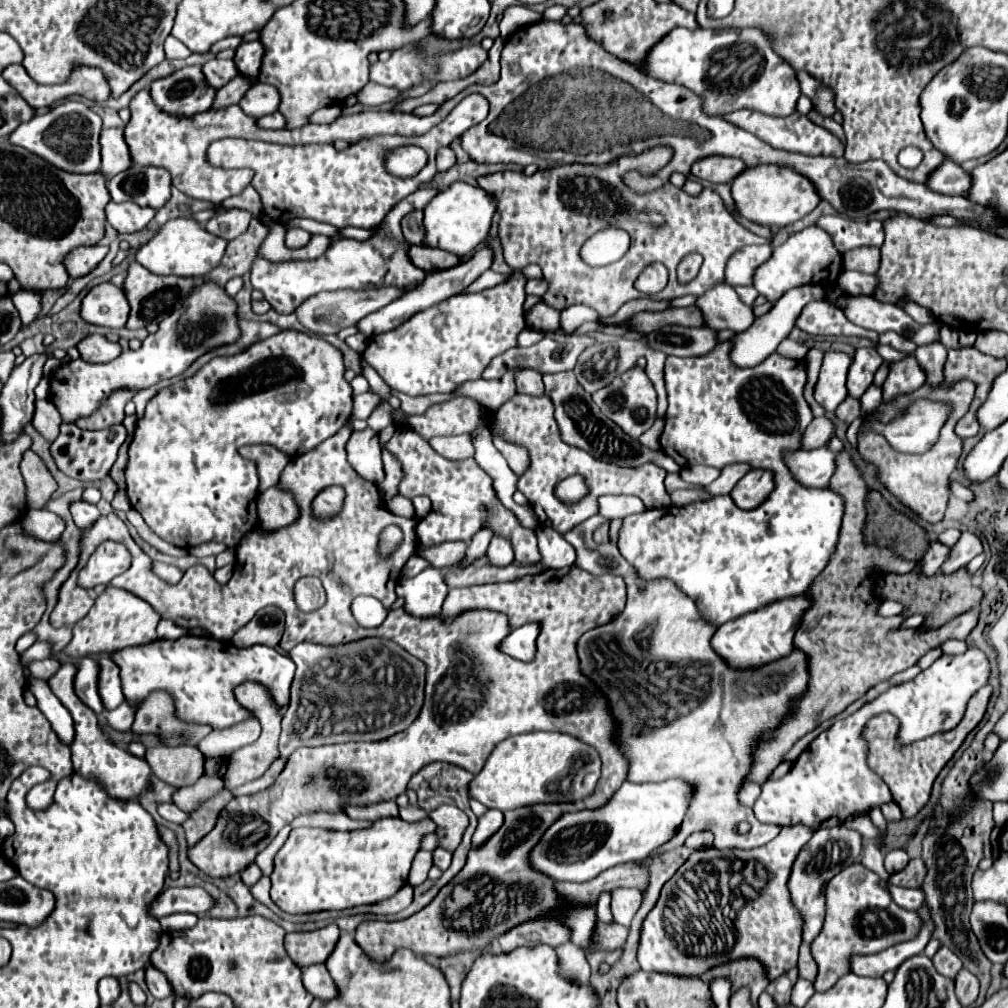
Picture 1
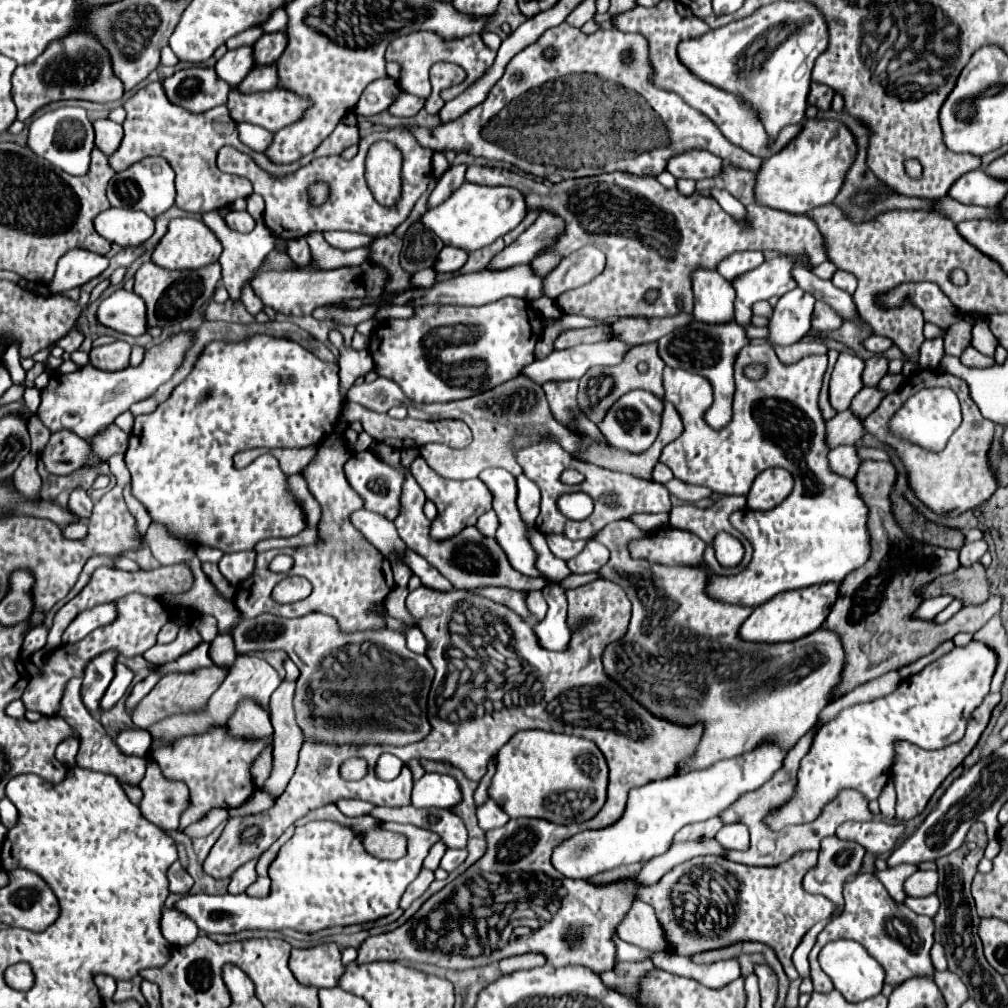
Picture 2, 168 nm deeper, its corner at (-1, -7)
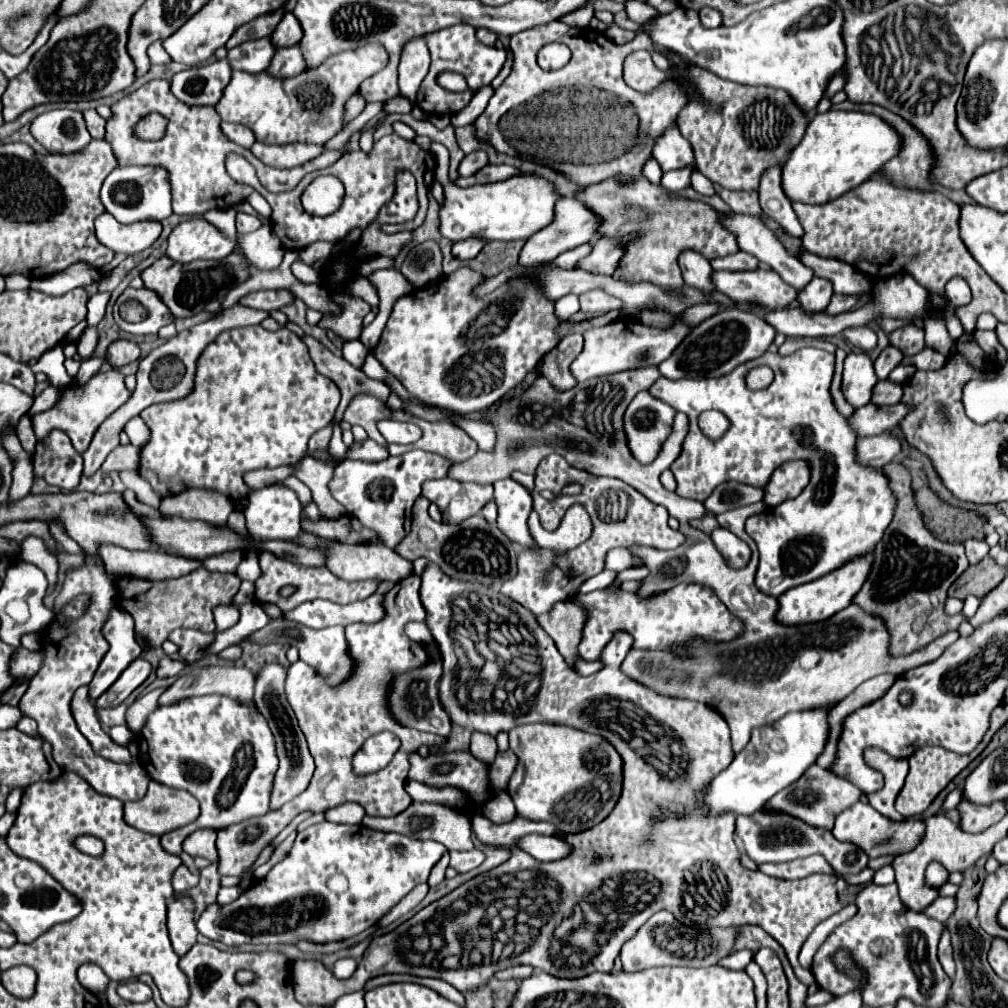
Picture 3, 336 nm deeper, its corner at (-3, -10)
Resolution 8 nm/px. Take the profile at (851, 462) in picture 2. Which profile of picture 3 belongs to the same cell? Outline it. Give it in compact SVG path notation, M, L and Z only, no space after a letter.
M888 434L858 440L856 462L870 468L882 468L900 454L900 442Z

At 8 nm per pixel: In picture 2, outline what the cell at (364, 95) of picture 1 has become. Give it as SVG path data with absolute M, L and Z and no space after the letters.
M400 93L396 103L388 109L396 117L414 117L420 109L424 107L424 99L410 95L410 93Z

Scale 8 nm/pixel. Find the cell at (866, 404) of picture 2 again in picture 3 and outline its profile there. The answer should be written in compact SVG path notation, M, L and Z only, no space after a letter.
M880 380L874 390L872 390L872 404L876 406L892 406L896 402L900 402L902 396L902 386L890 380Z

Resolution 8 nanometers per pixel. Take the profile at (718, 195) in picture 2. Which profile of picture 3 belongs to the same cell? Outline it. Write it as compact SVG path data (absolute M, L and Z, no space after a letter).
M692 172L692 188L694 188L696 192L700 192L702 196L712 196L712 194L714 194L712 182L710 182L706 176L702 176L700 172Z

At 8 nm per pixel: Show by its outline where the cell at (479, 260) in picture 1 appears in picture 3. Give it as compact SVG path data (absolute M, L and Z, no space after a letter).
M558 198L556 206L554 206L554 218L552 218L552 222L526 240L524 248L520 250L518 264L522 264L522 266L546 264L546 262L554 260L560 252L566 252L566 250L572 250L574 246L590 242L596 226L598 226L598 218L588 208L584 208L584 204L580 204L574 198L562 198L562 200Z

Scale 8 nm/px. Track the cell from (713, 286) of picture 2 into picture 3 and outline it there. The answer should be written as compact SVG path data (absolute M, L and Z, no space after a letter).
M686 250L682 252L682 256L678 258L678 264L682 268L682 276L686 286L696 288L704 294L714 294L716 286L712 282L712 266L708 260L704 260L704 256L700 256L698 252Z

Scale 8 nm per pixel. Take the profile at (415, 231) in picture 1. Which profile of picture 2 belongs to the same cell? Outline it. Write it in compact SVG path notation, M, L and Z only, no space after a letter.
M414 223L404 235L400 265L410 275L434 267L434 261L442 247L442 241L430 229L422 227L422 223Z

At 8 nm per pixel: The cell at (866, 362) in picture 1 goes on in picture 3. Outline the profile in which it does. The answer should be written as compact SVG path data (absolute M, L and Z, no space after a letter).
M888 346L888 348L886 348L886 350L876 358L876 362L874 362L874 370L876 370L878 380L886 380L888 374L890 374L898 364L900 364L900 360L902 360L900 350Z

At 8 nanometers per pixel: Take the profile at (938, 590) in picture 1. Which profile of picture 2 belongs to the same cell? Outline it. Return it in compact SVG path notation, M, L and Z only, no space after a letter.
M974 563L970 567L958 567L954 573L942 575L936 581L924 585L924 599L936 595L952 595L962 599L964 605L980 605L990 595L990 583L986 579L986 569L982 563Z

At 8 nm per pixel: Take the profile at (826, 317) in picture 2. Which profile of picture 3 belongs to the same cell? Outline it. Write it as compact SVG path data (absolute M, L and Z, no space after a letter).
M834 294L828 308L824 310L828 316L836 316L836 314L842 314L842 312L848 312L856 306L858 302L858 296L840 296L840 294Z

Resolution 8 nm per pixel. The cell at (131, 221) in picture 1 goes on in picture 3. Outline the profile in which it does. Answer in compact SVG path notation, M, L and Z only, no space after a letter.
M110 212L100 214L94 220L94 224L96 224L96 238L100 244L108 246L114 252L124 252L128 256L150 248L162 232L160 222L144 220L126 226L116 222L116 218Z

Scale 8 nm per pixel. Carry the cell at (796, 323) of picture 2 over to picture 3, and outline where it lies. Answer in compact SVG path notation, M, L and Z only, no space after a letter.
M814 276L812 282L804 290L798 292L798 302L800 302L800 308L804 312L816 314L828 306L830 296L832 296L832 284L824 278Z

